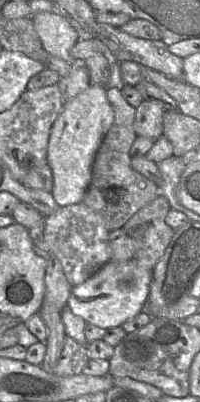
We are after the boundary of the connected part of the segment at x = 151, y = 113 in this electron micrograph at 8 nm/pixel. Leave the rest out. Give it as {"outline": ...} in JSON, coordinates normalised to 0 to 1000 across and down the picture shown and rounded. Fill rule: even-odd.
{"outline":[[[715,246],[680,269],[670,321],[685,338],[790,346],[815,336],[815,289],[830,261],[765,246]]]}

